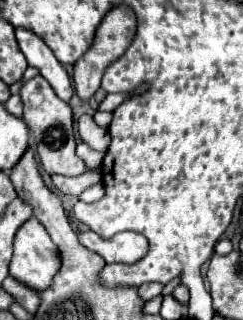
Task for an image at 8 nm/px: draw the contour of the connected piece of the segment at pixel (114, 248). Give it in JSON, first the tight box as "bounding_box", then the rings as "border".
{"bounding_box":[79,231,147,263],"border":[[[93,231],[79,233],[79,241],[85,243],[87,249],[99,253],[107,263],[131,263],[131,259],[141,259],[147,251],[147,239],[139,233],[119,233],[111,241],[97,237]]]}

